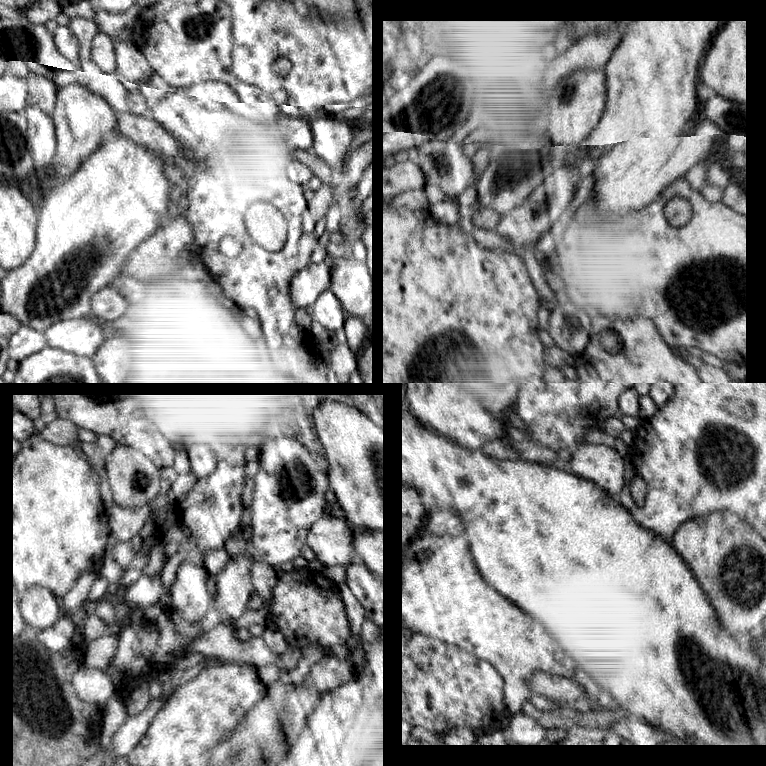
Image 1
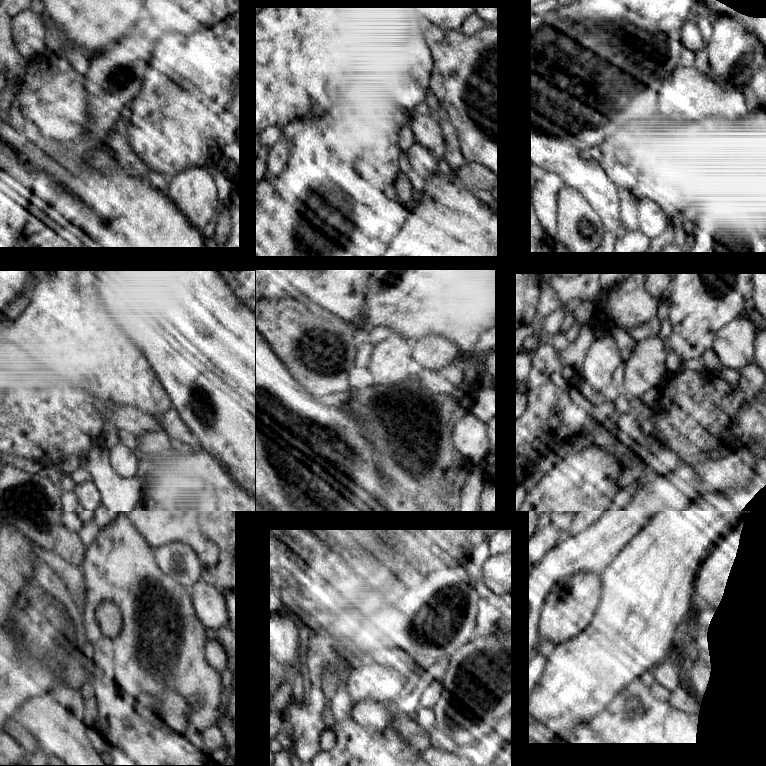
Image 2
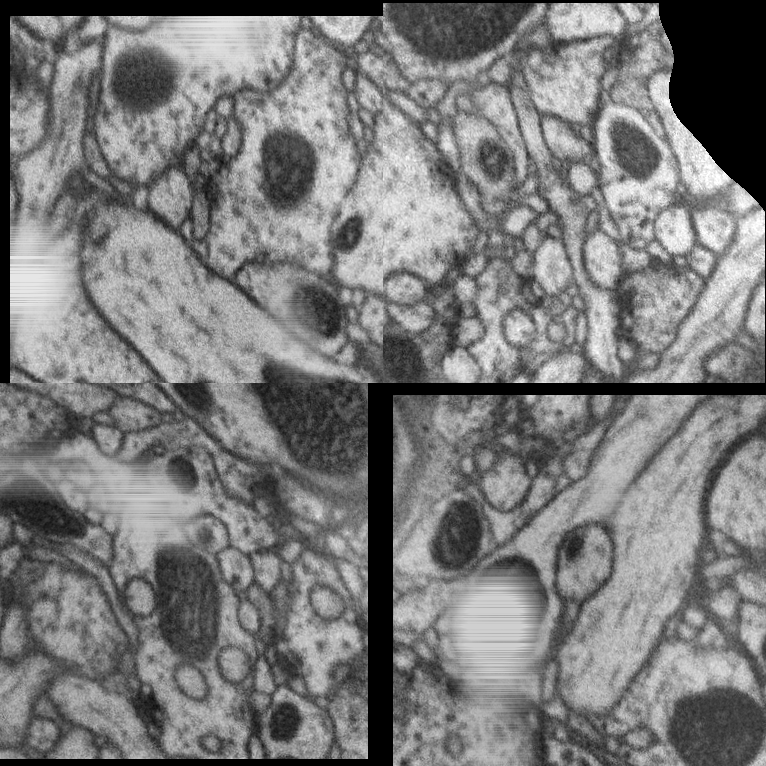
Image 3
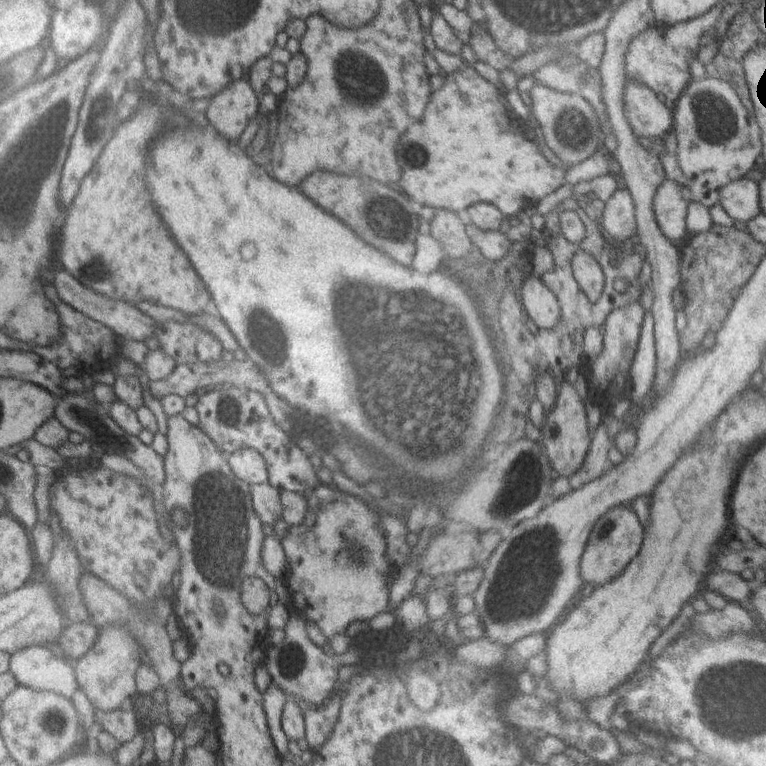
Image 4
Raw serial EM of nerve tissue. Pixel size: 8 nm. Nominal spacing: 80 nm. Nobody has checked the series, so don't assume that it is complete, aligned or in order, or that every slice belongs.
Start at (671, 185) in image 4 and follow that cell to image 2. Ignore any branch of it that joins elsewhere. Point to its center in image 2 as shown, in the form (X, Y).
(645, 369)

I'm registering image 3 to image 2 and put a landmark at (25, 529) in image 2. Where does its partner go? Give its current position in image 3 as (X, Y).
(45, 533)

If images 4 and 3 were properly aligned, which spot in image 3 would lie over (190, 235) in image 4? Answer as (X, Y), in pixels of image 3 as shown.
(140, 329)

